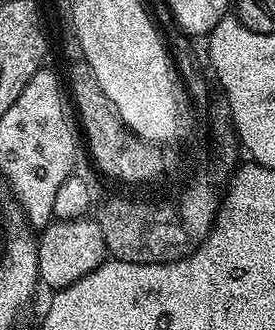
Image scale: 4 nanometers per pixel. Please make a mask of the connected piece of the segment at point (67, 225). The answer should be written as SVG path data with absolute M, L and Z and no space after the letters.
M96 217L62 218L54 220L40 231L37 238L37 276L42 287L50 286L50 291L56 292L75 284L75 280L83 280L107 261L107 251L103 240L103 228Z

